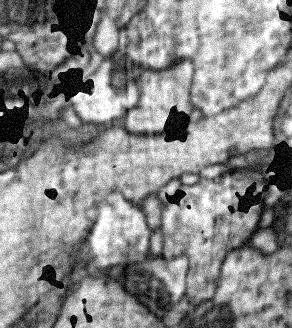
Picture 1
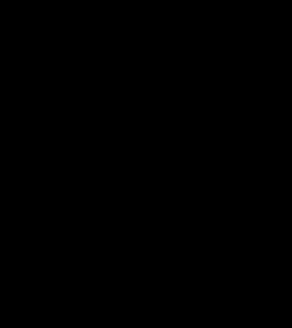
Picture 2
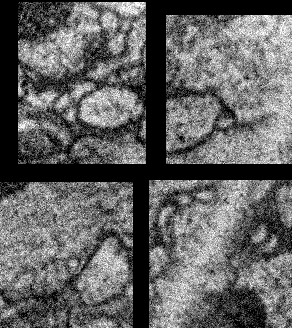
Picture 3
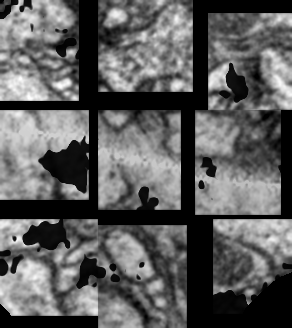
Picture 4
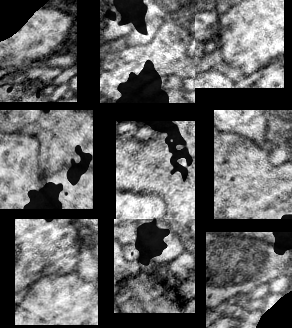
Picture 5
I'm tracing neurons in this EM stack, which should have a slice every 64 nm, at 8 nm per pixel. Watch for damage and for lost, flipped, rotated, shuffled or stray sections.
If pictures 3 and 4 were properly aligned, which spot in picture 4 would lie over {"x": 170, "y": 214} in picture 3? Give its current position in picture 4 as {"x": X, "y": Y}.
{"x": 125, "y": 115}

